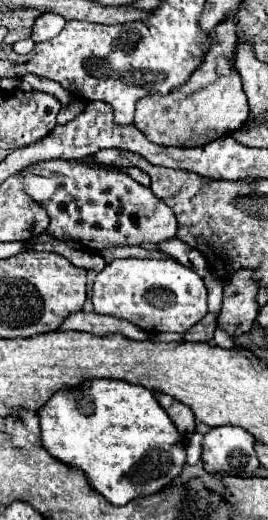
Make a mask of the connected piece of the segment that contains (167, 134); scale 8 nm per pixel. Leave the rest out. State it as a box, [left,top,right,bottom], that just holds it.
[134,17,248,147]

